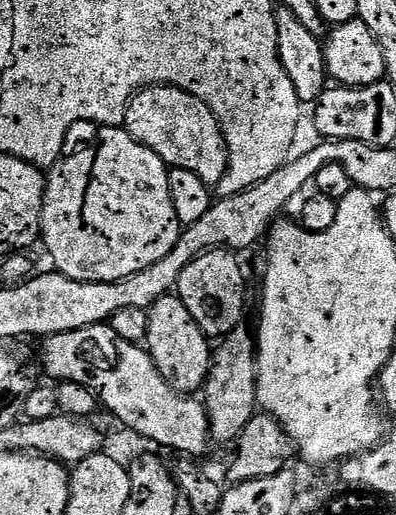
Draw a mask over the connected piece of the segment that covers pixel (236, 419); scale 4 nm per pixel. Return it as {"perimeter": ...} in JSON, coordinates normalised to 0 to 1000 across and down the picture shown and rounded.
{"perimeter":[[[626,631],[596,633],[545,666],[528,699],[528,728],[513,751],[513,783],[528,814],[528,850],[553,864],[596,860],[652,802],[649,784],[649,660]]]}

